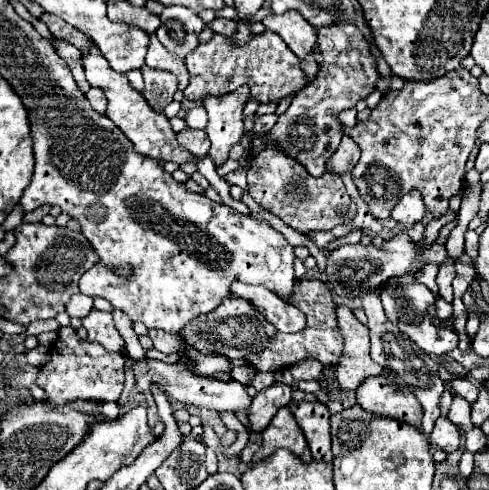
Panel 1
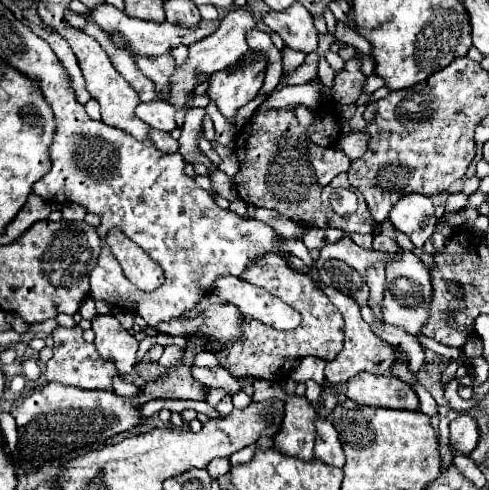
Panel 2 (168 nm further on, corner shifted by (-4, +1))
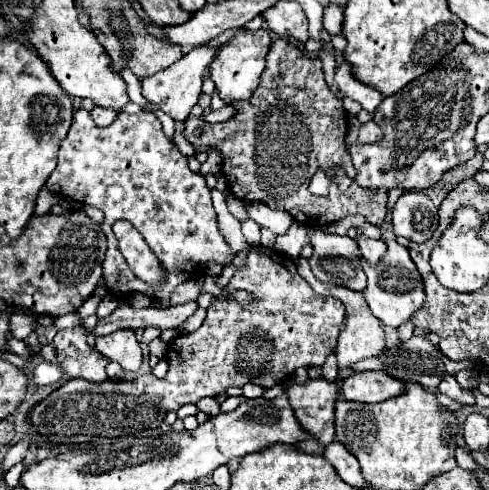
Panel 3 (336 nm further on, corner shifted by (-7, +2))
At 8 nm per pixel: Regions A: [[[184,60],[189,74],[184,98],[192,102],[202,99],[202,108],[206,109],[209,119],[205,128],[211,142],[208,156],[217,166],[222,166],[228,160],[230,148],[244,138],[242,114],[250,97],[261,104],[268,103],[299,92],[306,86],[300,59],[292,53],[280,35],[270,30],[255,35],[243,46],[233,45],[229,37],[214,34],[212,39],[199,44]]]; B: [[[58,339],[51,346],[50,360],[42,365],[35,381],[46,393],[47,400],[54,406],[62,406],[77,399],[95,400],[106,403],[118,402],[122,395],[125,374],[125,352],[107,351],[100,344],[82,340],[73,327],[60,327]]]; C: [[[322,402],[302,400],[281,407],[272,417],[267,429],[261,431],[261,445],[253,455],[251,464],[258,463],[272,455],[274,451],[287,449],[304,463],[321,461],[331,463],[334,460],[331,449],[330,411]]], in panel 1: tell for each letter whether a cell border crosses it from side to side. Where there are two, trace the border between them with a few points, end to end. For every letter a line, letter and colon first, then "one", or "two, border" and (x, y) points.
A: two, border (250, 96), (249, 88), (244, 84), (217, 96), (208, 94), (203, 100)
B: one
C: two, border (289, 406), (295, 421), (303, 432), (313, 459)

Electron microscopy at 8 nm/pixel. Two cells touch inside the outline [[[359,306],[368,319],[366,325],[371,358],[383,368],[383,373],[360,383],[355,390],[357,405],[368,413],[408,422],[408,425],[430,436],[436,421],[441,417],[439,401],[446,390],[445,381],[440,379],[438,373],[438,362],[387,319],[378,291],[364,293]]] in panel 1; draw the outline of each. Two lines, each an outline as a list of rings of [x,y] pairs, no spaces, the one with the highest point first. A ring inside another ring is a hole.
[[[373,290],[364,293],[359,306],[364,310],[363,312],[368,319],[366,325],[369,330],[372,360],[383,368],[382,375],[391,383],[416,395],[424,409],[421,430],[427,436],[430,436],[436,421],[441,417],[439,401],[446,390],[445,381],[440,379],[440,373],[438,373],[438,362],[429,353],[417,347],[416,343],[408,338],[408,335],[404,335],[404,333],[397,330],[397,327],[387,319],[378,291]]]
[[[384,375],[364,379],[355,394],[357,405],[364,411],[408,422],[421,430],[424,409],[416,395],[394,385]]]

